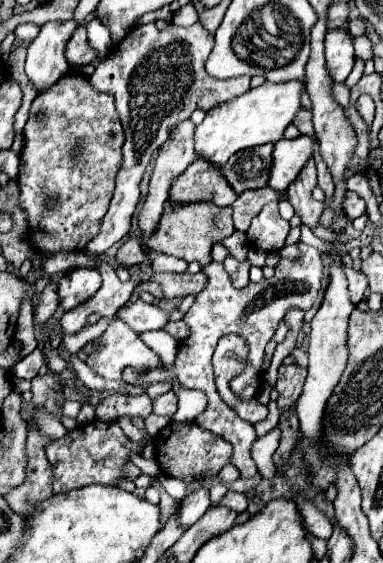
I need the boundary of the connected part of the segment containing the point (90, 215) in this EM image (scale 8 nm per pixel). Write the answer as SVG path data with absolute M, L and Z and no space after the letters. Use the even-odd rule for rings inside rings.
M69 73L53 87L37 95L29 111L29 121L23 129L23 137L25 145L21 149L17 183L21 189L19 207L27 213L29 243L39 255L81 251L99 233L99 223L107 213L115 189L115 175L119 171L119 163L123 161L121 147L125 143L125 133L115 109L113 95L99 93L91 87L87 77ZM77 143L83 145L83 155L73 157L71 147Z

